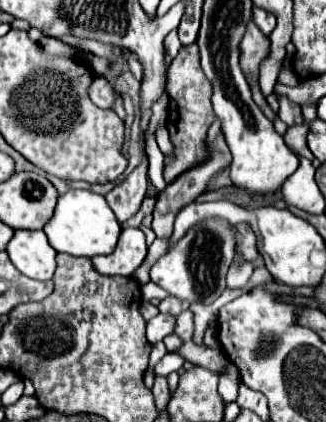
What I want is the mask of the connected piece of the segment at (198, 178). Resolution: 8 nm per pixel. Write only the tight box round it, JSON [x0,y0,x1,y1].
[152,135,232,237]

